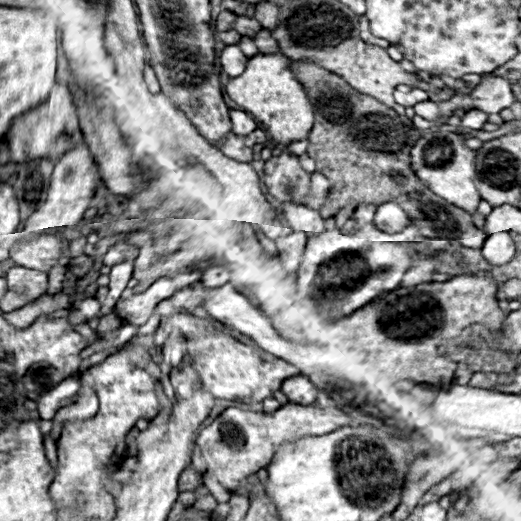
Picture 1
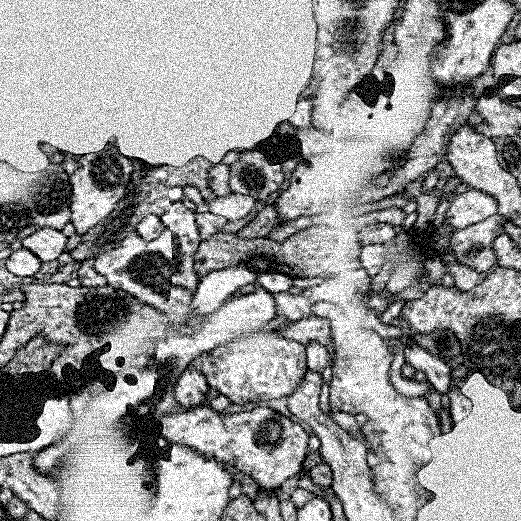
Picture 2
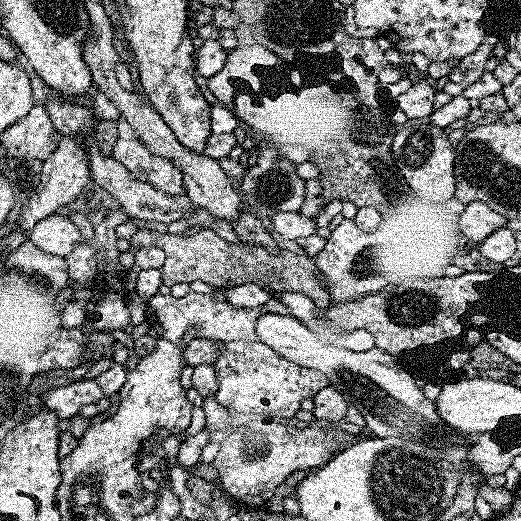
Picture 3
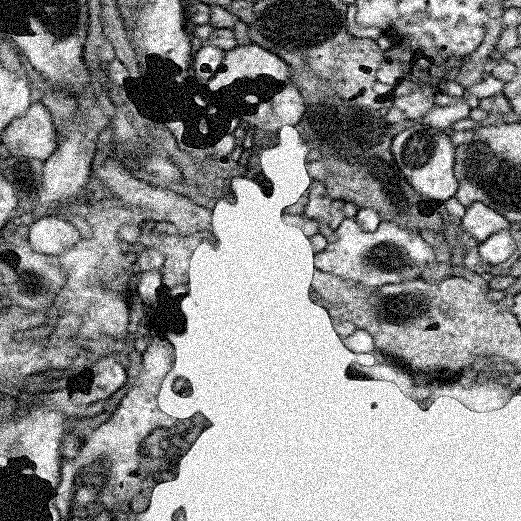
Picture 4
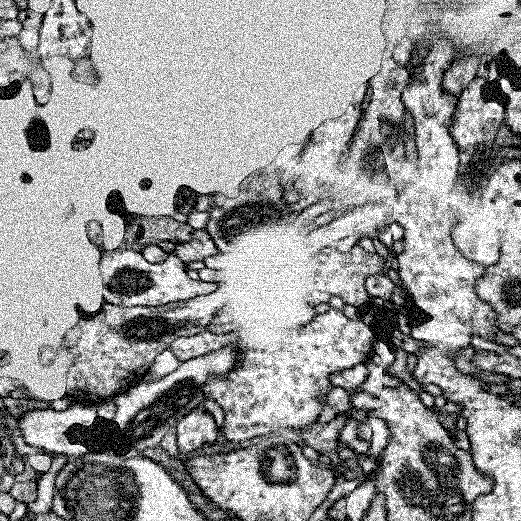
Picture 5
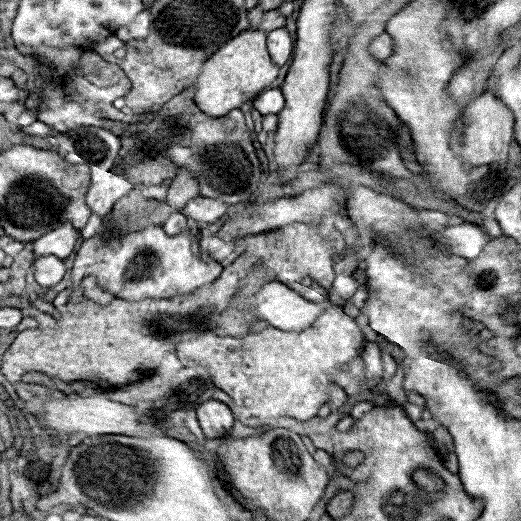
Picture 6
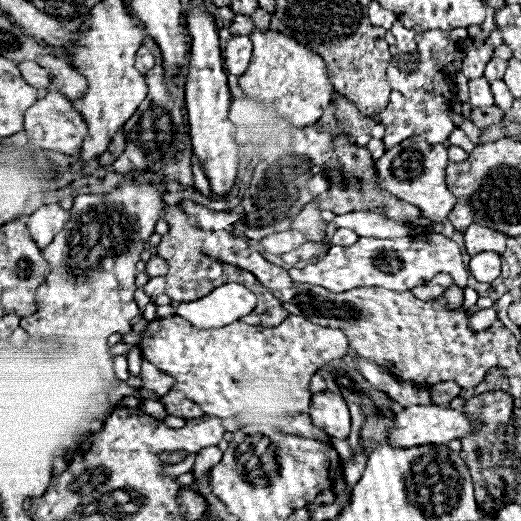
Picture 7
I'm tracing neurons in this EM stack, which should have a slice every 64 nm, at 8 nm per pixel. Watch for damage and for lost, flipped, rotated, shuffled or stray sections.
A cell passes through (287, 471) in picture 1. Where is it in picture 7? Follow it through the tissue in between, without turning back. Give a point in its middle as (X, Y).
(404, 497)

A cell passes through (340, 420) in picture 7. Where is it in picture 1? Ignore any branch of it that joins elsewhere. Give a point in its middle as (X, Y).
(301, 391)

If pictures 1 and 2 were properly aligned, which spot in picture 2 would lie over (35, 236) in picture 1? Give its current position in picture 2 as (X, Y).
(472, 193)

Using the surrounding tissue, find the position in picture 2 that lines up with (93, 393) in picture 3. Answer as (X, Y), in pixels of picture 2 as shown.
(411, 361)

